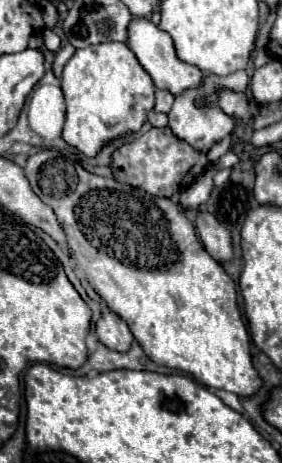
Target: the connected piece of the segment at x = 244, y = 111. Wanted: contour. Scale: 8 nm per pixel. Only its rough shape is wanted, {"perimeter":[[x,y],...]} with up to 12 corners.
{"perimeter":[[219,92],[221,108],[229,116],[249,120],[257,106],[245,94]]}

